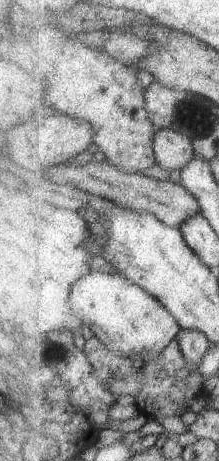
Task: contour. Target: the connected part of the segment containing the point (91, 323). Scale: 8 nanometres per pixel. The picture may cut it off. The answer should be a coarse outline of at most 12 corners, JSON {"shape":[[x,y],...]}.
{"shape":[[99,270],[71,306],[122,357],[155,360],[182,331],[170,309]]}

